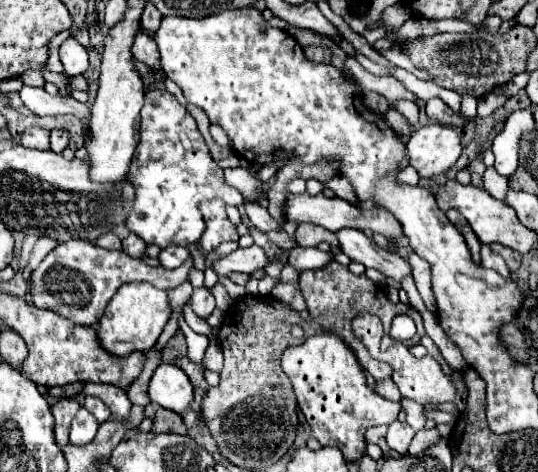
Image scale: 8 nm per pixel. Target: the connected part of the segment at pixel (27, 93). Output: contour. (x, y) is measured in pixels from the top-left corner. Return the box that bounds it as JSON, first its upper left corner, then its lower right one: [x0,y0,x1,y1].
[18,86,90,134]

